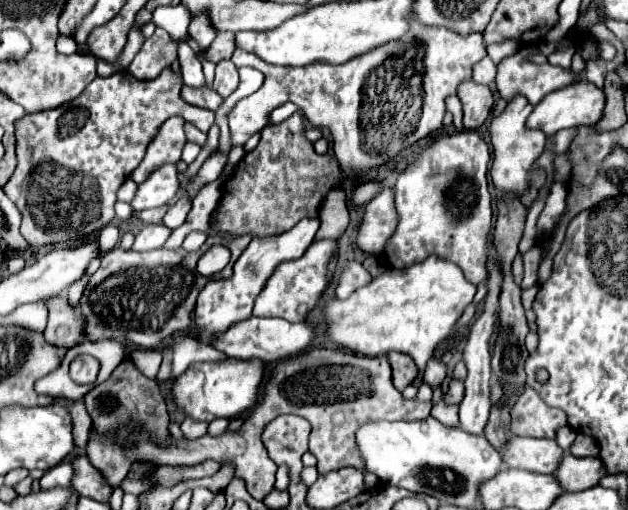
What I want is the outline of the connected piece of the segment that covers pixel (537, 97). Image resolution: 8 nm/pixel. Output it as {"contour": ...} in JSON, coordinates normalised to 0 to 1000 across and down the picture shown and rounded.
{"contour":[[[855,92],[828,94],[820,108],[801,116],[795,127],[791,127],[791,175],[795,175],[795,186],[807,198],[814,198],[817,186],[830,182],[842,194],[846,206],[855,206],[868,186],[874,186],[877,178],[887,178],[887,175],[896,175],[903,167],[912,167],[919,159],[925,159],[932,151],[932,139],[912,139],[912,135],[896,135],[896,131],[884,131],[877,124],[865,124],[865,127],[849,127],[842,120],[846,108],[857,106]]]}

